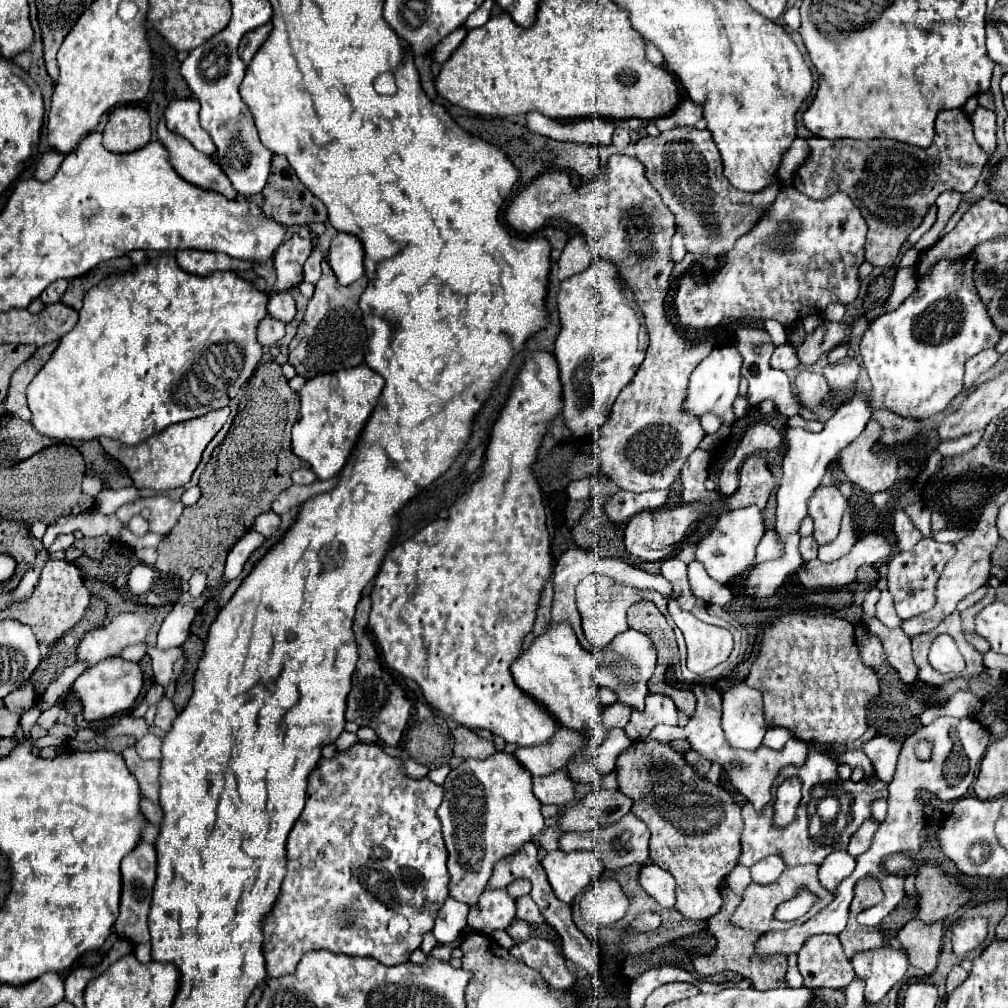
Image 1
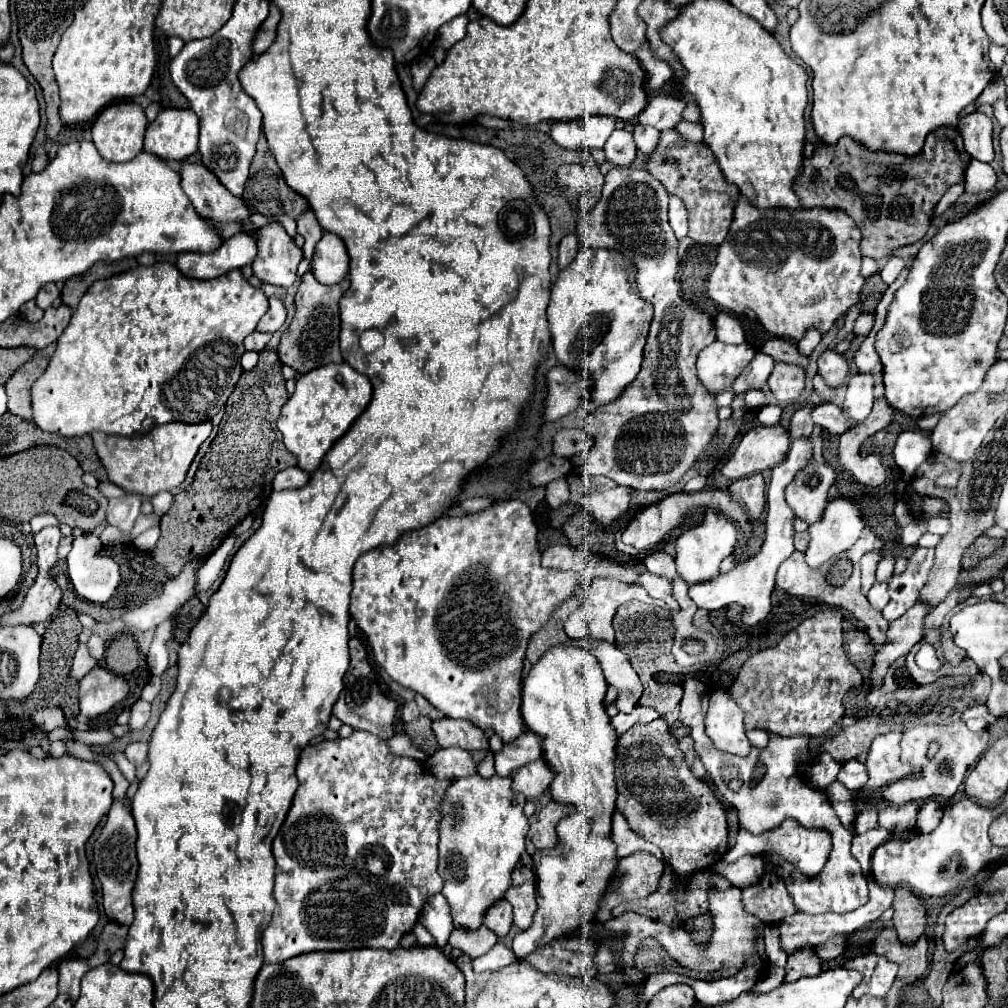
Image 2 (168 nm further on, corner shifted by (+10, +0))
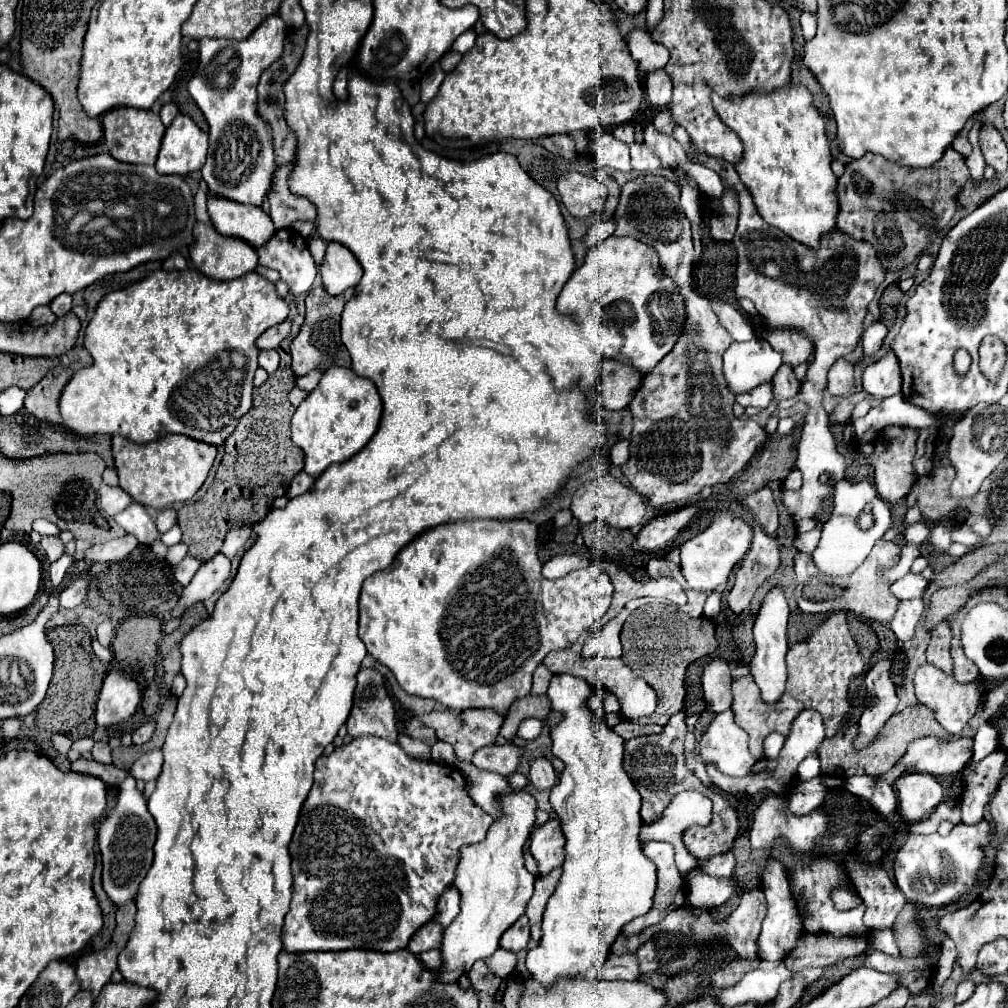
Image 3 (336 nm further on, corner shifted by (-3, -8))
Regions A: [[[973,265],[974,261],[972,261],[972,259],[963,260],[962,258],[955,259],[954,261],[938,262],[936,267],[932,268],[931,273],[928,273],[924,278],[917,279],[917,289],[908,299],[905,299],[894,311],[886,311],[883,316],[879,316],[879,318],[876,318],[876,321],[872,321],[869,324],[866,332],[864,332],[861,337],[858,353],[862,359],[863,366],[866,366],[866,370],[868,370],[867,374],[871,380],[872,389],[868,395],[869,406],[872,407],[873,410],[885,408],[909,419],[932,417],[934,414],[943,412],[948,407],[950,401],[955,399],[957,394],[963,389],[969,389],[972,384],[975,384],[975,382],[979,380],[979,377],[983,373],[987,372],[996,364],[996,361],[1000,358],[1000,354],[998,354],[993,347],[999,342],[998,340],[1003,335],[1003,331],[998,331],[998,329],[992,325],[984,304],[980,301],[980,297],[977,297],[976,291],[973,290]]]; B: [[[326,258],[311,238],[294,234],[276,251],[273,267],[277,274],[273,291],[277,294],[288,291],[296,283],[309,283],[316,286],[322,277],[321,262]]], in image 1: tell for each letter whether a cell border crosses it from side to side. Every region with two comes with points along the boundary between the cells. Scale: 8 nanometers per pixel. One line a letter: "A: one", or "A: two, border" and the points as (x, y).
A: two, border (992, 348), (981, 349), (964, 363), (963, 388)
B: two, border (316, 246), (305, 259), (302, 266), (302, 281)

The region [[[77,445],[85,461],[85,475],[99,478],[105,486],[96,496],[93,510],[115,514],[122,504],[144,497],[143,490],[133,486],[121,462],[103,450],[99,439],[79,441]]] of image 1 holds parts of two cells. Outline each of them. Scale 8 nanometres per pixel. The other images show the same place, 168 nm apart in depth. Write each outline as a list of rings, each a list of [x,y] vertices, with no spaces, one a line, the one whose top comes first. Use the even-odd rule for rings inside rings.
[[[99,439],[79,441],[77,445],[85,461],[85,475],[99,478],[111,490],[133,486],[124,466],[103,450]]]
[[[135,486],[126,487],[121,490],[111,490],[105,487],[96,496],[93,510],[104,515],[115,514],[122,504],[134,502],[143,497],[143,490],[135,488]]]

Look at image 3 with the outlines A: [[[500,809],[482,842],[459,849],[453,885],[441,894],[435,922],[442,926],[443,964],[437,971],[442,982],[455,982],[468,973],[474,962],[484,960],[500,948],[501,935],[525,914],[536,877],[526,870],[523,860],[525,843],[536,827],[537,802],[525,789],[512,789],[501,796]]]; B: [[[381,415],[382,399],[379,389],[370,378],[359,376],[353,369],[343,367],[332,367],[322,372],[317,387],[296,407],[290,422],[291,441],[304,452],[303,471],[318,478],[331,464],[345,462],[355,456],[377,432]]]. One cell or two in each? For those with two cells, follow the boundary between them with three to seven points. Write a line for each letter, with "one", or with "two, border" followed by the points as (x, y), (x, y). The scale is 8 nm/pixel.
A: two, border (453, 884), (459, 895), (459, 910), (458, 914), (443, 929)
B: one

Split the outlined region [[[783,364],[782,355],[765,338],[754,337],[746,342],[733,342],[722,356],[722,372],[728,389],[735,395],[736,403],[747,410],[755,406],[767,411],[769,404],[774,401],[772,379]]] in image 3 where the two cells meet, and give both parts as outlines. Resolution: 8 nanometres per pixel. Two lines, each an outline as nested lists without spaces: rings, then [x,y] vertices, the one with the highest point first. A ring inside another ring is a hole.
[[[765,338],[733,342],[722,356],[724,380],[735,397],[772,381],[783,364],[782,355]]]
[[[772,381],[763,382],[757,388],[748,391],[747,394],[736,397],[736,403],[747,410],[751,409],[750,406],[755,406],[755,408],[764,408],[763,411],[767,411],[769,404],[773,401]]]

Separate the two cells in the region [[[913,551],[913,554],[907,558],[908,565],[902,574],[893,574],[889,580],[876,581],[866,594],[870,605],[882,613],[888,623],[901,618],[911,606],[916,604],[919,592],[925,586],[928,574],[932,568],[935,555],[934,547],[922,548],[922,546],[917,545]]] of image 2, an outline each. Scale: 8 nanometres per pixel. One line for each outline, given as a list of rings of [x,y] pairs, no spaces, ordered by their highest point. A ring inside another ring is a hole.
[[[917,545],[913,554],[907,558],[907,568],[900,574],[893,574],[889,579],[890,601],[882,610],[888,623],[898,620],[907,610],[916,604],[922,587],[933,565],[935,548],[922,548]]]
[[[889,580],[876,581],[866,595],[870,605],[882,613],[886,604],[890,601]]]

